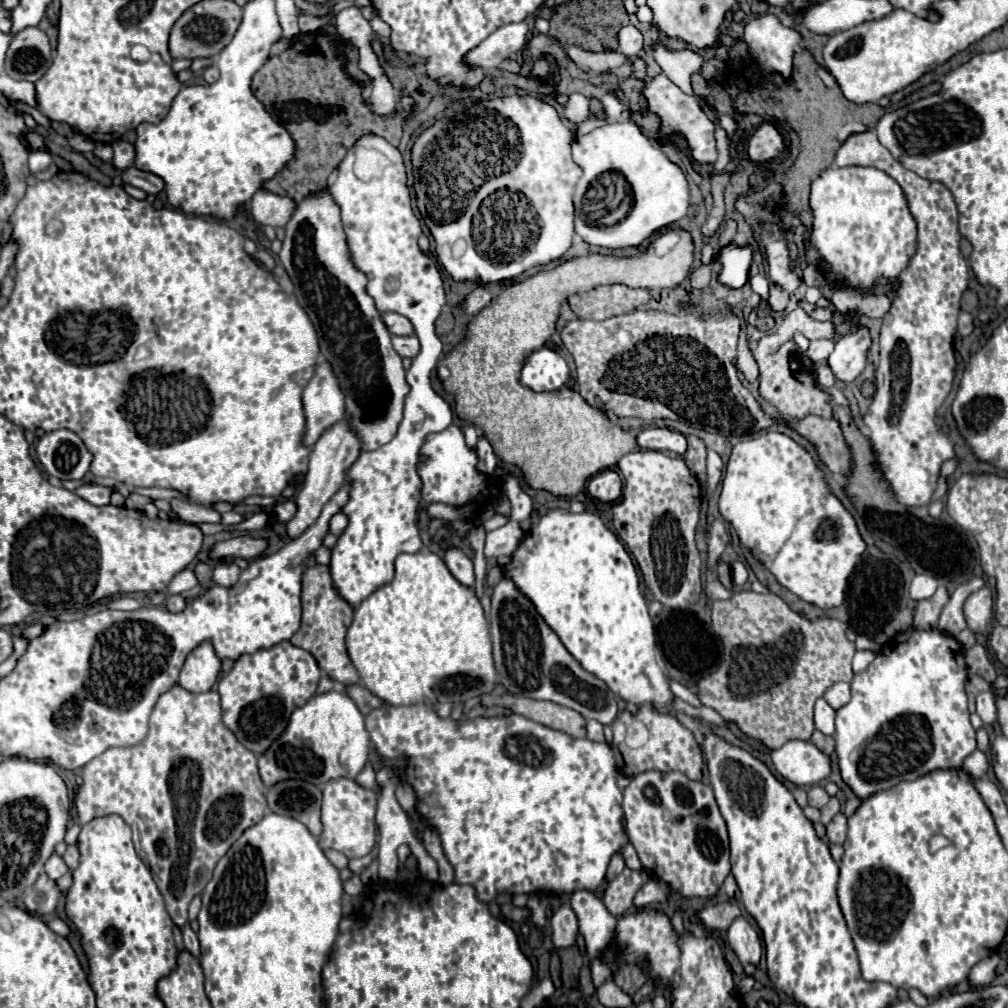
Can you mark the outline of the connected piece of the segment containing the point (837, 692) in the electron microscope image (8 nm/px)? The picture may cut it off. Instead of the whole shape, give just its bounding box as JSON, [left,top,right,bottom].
[824,682,850,710]

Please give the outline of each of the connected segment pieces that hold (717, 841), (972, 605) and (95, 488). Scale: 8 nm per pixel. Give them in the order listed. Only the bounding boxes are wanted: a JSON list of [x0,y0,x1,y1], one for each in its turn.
[[624,770,730,896],[964,588,992,634],[74,484,116,506]]

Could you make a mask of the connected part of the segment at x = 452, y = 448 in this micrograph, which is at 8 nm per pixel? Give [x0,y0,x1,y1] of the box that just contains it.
[420,426,498,506]

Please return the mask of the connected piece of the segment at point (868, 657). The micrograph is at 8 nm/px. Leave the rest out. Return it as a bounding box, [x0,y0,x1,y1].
[852,650,877,674]

